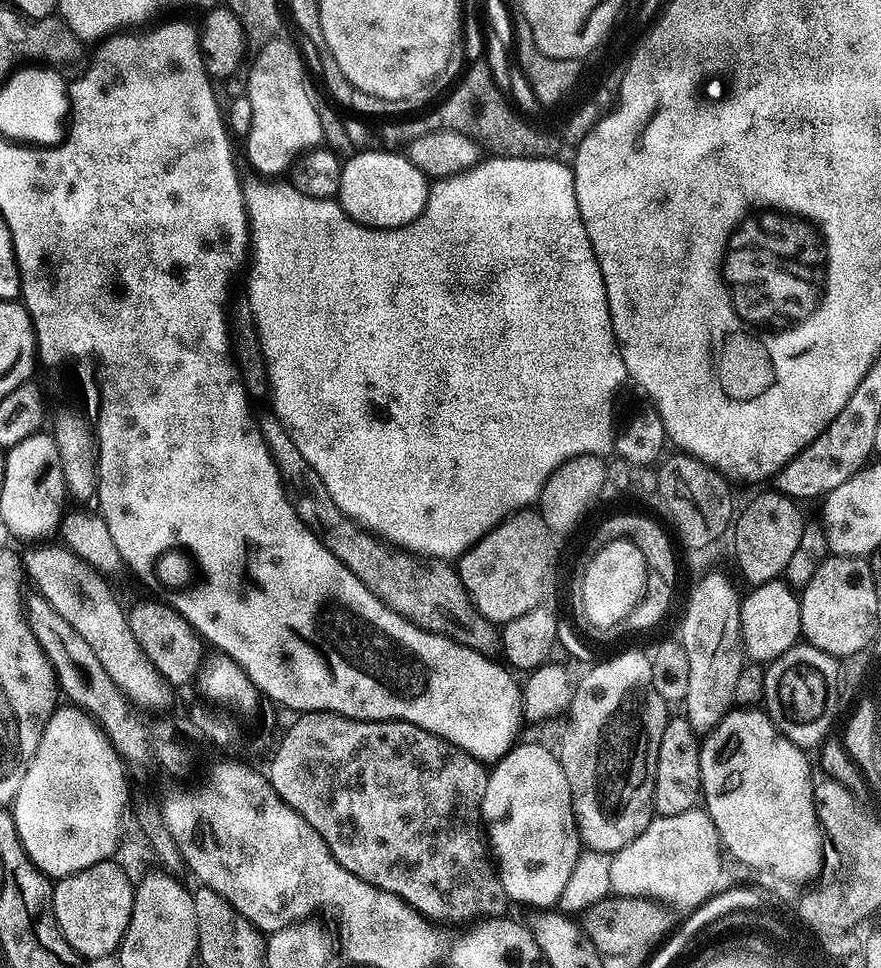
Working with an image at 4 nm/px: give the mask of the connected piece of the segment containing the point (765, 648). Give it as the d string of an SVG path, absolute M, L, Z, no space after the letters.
M777 578L755 585L749 596L741 601L741 638L747 659L752 662L771 662L795 648L801 639L800 598L791 584Z

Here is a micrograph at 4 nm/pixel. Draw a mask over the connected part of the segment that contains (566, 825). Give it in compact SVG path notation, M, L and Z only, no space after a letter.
M520 742L513 746L503 758L495 761L494 767L488 773L486 794L480 803L480 814L486 821L486 840L490 845L491 855L498 865L500 881L509 901L516 903L517 900L520 904L529 904L532 910L548 910L553 906L559 905L560 895L566 890L566 884L570 882L570 876L574 874L574 868L582 851L582 841L580 839L580 831L576 829L576 815L572 809L570 786L566 782L566 774L562 770L557 753L553 749L551 752L550 749L543 748L540 744L523 744L523 742Z

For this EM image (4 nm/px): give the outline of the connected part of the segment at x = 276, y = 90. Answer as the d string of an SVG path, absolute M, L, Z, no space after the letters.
M277 38L265 45L255 55L256 61L248 72L246 94L250 98L252 117L250 134L243 144L248 151L249 166L264 178L283 177L280 175L287 173L302 156L320 148L324 138L322 122L318 122L318 113L314 111L314 92L308 89L304 60L299 50L284 39Z

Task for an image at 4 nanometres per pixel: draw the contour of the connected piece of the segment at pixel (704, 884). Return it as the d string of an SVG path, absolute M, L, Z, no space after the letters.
M703 807L682 814L657 815L634 842L612 856L612 892L617 896L647 896L677 909L693 910L721 887L720 852L722 856L720 835Z

